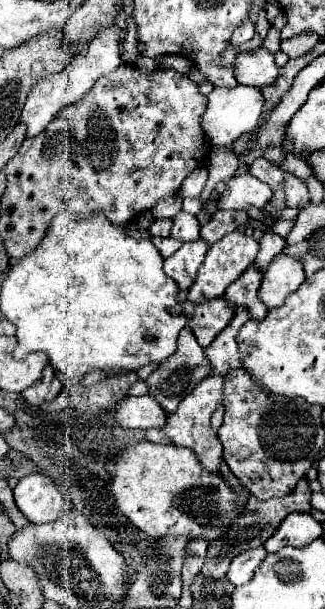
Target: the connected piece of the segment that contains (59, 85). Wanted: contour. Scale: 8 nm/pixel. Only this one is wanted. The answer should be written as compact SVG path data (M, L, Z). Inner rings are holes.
M111 25L103 29L91 43L85 55L77 55L61 73L41 77L35 87L31 89L31 95L27 97L27 103L21 113L21 121L27 125L27 137L33 137L45 129L45 125L67 105L77 103L93 85L99 77L107 75L115 67L121 65L121 51L119 51L119 39L121 39L121 29L117 25Z

